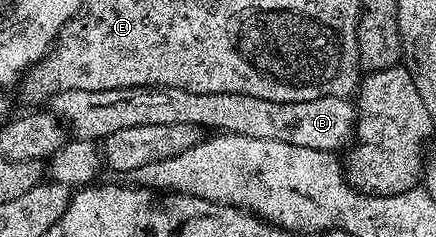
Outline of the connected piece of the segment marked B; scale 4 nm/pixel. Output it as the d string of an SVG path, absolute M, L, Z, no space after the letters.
M127 87L126 89L102 89L101 91L74 89L73 91L63 91L57 95L53 95L50 100L50 110L75 138L90 139L93 141L102 141L110 133L115 133L117 129L130 129L130 125L178 125L179 123L185 123L186 125L194 125L201 129L213 127L211 130L216 133L245 135L246 137L265 139L266 141L286 141L286 145L302 145L302 149L318 149L319 151L336 153L339 152L339 147L345 146L344 148L347 148L353 142L356 130L356 111L353 100L348 97L334 97L333 95L318 97L310 101L286 101L283 103L282 101L266 101L262 97L250 97L242 93L190 93L186 89L178 89L177 87Z

